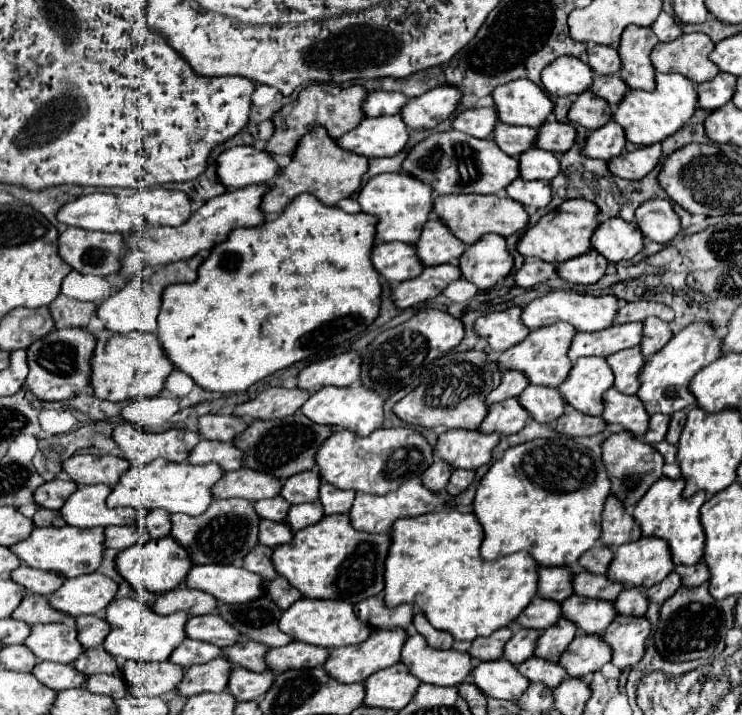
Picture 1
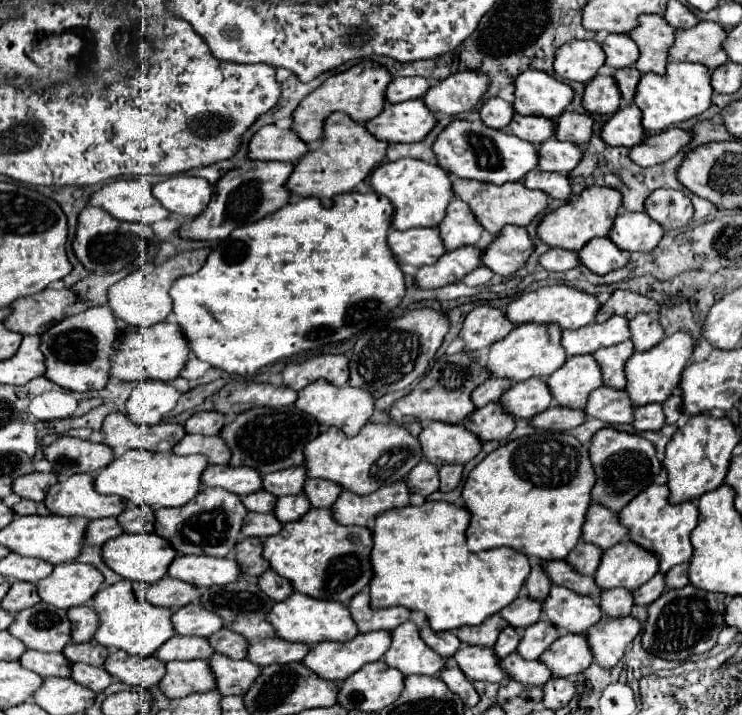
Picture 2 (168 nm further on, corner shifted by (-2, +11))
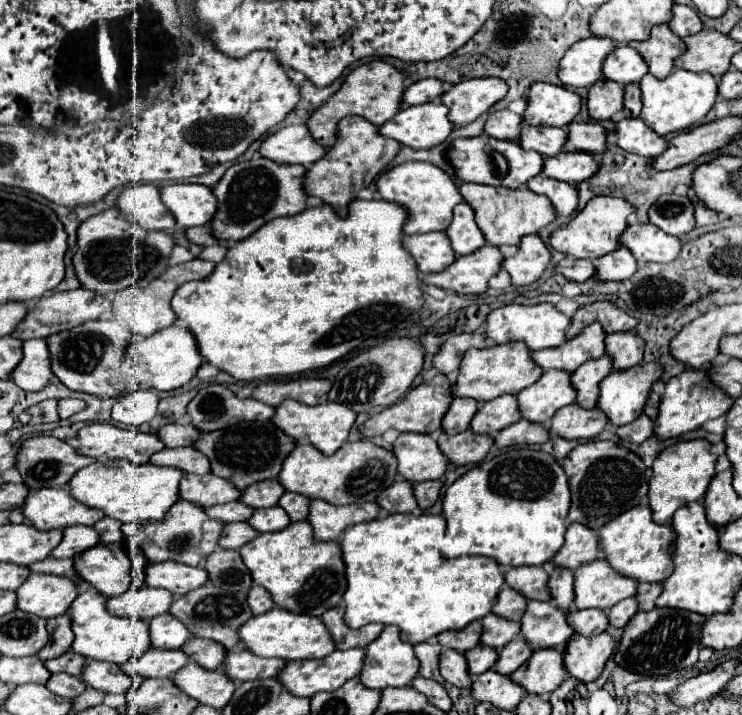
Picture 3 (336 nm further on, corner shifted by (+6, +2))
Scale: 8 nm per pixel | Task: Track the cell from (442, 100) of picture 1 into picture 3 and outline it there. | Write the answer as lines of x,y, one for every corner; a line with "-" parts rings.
467,79
451,85
441,95
441,103
449,105
449,119
455,125
467,125
503,99
505,93
507,85
501,79

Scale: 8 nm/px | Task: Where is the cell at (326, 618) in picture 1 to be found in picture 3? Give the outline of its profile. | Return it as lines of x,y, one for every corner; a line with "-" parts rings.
273,607
271,611
263,615
251,617
245,625
239,629
239,637
245,643
249,651
253,651
259,657
279,657
285,661
291,659
321,659
327,657
329,653
335,651
333,637
325,633
325,625
321,625
319,617
309,617
309,615
297,615
289,613
287,609

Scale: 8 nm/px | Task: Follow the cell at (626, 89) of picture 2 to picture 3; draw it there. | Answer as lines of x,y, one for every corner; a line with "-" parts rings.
629,83
625,85
625,107
623,113
627,117
639,117
641,113
641,91
637,83

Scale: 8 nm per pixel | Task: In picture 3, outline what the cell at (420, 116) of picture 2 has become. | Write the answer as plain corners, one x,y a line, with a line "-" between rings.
443,103
401,107
395,117
379,127
379,133
413,149
431,149
443,143
453,129
447,111

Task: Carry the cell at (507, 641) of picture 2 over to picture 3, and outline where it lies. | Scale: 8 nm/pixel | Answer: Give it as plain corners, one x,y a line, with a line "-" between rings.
477,645
477,647
469,649
469,651
465,653
465,657
467,657
467,663
469,663
469,673
471,673
471,675
479,675
479,673
489,671
489,669
495,665
495,661
497,661
497,651
485,649
483,645

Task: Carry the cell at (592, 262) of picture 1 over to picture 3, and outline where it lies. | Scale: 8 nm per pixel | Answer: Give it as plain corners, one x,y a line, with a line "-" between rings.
615,249
613,253
605,253
595,261
597,279
601,281
625,281
637,271
637,261
629,253
629,249

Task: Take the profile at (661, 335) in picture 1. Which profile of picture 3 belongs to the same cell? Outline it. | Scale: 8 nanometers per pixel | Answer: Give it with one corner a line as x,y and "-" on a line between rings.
621,331
607,335
605,351
613,359
615,369
629,369
643,361
645,341
635,335
635,331

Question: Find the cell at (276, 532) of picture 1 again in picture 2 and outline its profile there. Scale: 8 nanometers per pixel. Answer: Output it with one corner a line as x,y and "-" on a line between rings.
247,512
243,520
241,534
243,536
257,536
257,538
267,538
271,534
277,534
281,530
281,522
273,514
257,514
257,512

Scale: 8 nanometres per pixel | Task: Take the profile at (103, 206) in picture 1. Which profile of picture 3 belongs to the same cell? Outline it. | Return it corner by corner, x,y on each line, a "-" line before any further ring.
131,185
127,187
117,203
117,211
135,225
141,225
141,229
173,229
175,219
165,209
165,205
159,199
159,187
157,185

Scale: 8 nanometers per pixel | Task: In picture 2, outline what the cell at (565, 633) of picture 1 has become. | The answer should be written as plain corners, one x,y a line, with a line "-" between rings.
539,620
523,630
517,654
523,656
525,660
537,660
557,638
559,638
557,628
549,628
545,620

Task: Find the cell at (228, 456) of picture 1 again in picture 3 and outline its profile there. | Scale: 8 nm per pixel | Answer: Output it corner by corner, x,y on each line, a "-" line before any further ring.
175,447
175,449
163,449
159,453
155,453
149,459
153,465
161,465
161,467
177,467
185,473
197,473
197,475
205,475
211,471
209,459
199,453
193,447

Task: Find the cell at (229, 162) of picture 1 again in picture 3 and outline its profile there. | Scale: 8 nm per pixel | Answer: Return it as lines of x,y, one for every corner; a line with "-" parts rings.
305,125
279,129
273,135
269,135
259,147
259,153
265,159
289,165
311,165
317,159
321,159
325,151
327,147
317,145

